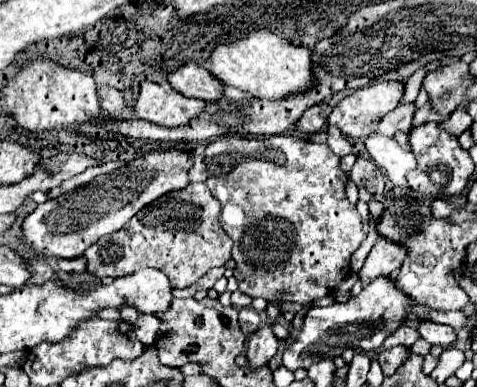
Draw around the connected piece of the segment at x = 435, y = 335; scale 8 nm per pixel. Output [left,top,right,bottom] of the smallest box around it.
[418,321,456,347]

